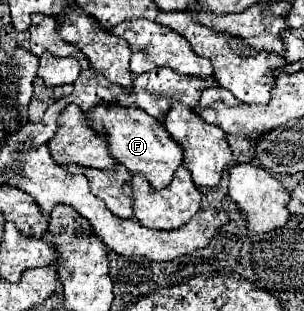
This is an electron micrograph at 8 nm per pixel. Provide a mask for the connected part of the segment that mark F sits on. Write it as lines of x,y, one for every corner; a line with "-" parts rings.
100,105
86,111
90,125
96,131
104,131
108,135
108,147
116,161
122,163
130,173
144,173
154,189
162,189
174,177
174,171
182,165
182,149
168,135
164,123
142,109
134,107
118,107
118,105

